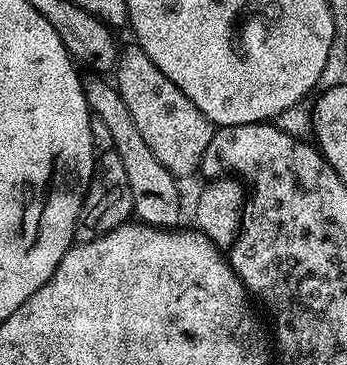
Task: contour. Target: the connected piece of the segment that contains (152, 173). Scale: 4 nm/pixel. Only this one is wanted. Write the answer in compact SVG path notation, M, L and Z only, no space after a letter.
M90 76L90 79L85 79L86 103L90 105L91 115L104 120L109 129L113 149L120 156L128 175L128 184L132 187L132 204L137 221L147 226L177 227L178 217L182 214L182 206L178 203L179 179L170 174L160 160L156 160L152 148L148 148L144 136L140 136L140 128L136 128L136 120L132 120L132 112L128 112L128 104L124 104L117 85L110 80L105 82L102 78L105 77Z

